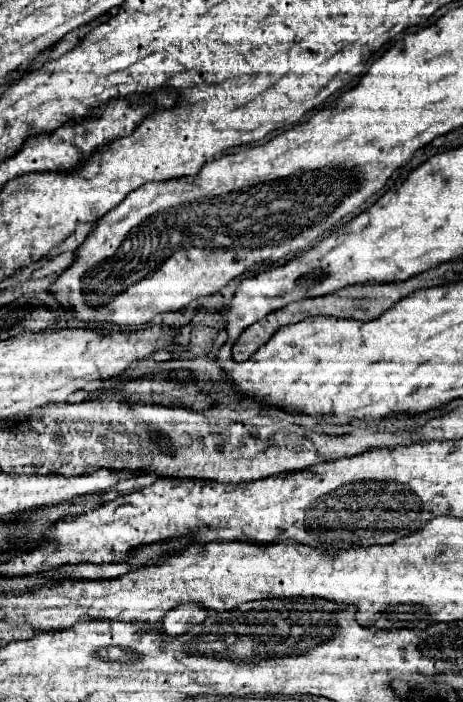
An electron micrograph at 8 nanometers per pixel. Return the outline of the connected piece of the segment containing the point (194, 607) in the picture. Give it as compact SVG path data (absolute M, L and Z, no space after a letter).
M180 604L178 608L172 608L162 624L164 624L164 632L166 634L184 634L188 632L194 624L200 624L204 622L208 616L208 612L204 608L198 608L198 604Z

